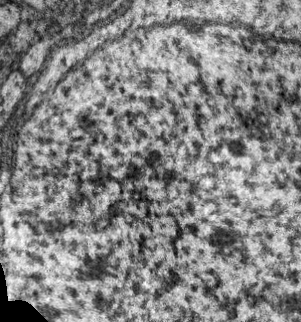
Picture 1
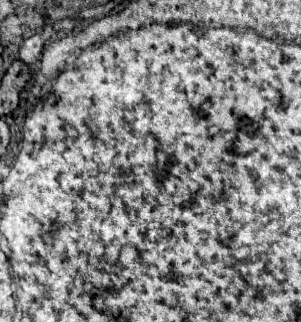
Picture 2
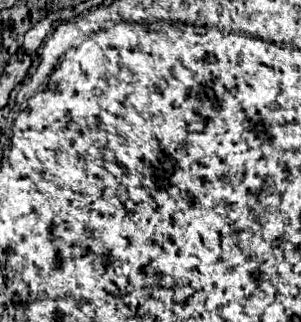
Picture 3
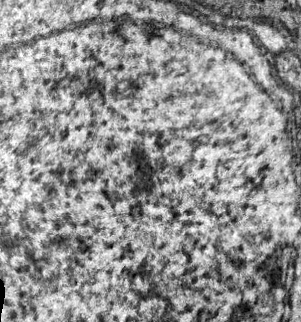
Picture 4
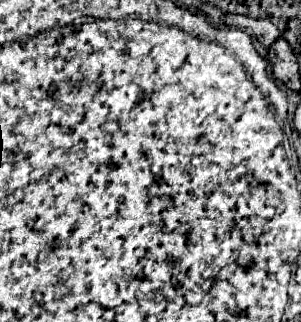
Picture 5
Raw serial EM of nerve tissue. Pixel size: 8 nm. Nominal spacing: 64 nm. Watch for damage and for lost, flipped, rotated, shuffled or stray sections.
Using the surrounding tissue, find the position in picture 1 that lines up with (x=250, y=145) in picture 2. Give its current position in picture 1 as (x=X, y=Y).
(x=253, y=144)

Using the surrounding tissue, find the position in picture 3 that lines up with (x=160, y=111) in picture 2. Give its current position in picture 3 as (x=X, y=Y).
(x=162, y=114)

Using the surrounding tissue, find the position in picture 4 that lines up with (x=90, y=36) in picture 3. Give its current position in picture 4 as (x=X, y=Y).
(x=207, y=47)

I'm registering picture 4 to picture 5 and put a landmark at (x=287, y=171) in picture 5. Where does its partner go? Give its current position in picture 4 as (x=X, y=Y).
(x=288, y=167)

